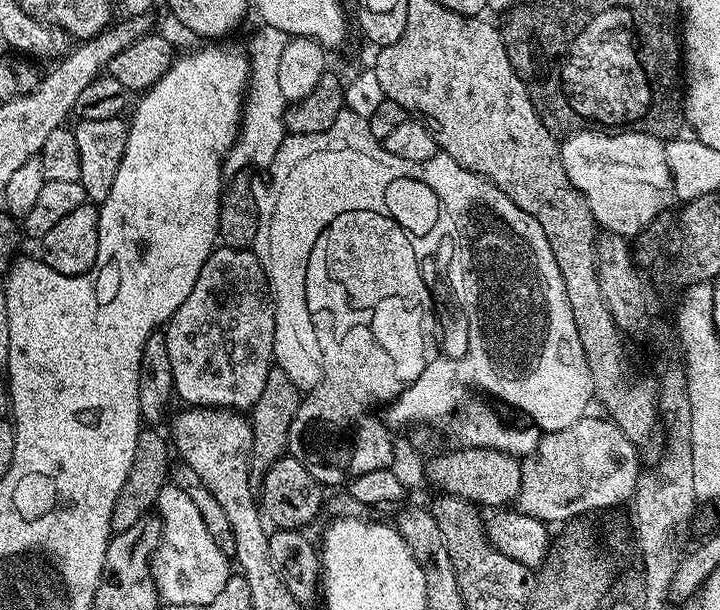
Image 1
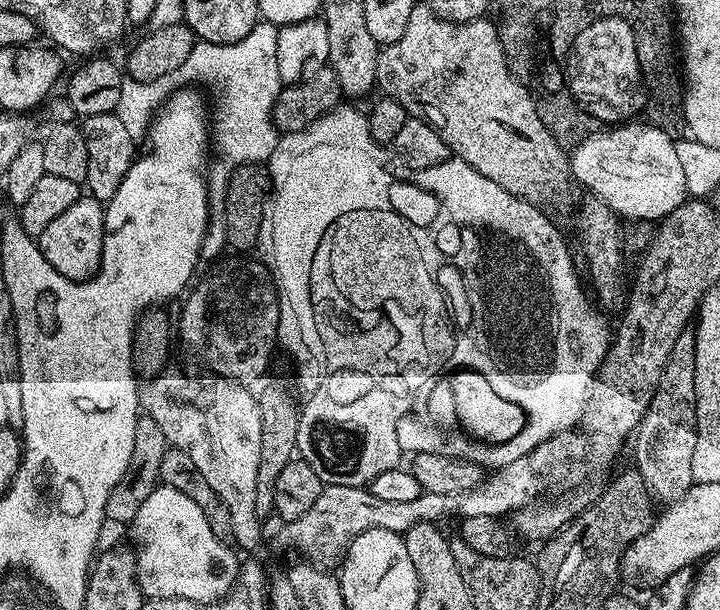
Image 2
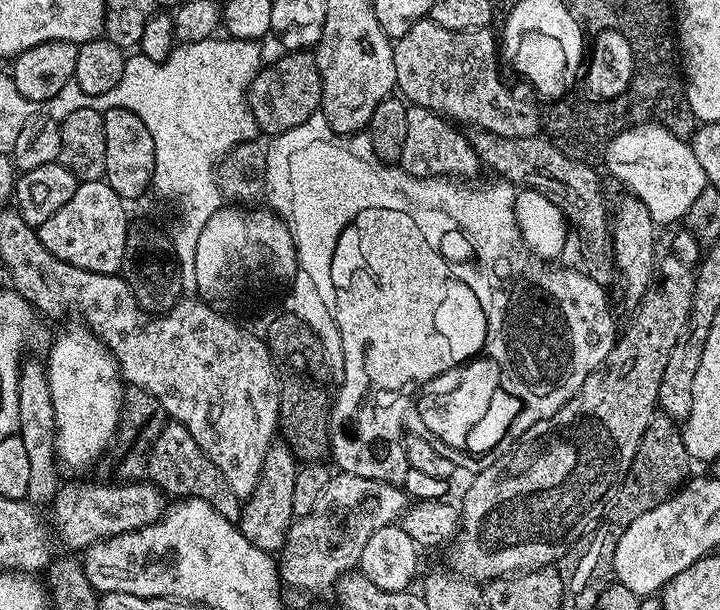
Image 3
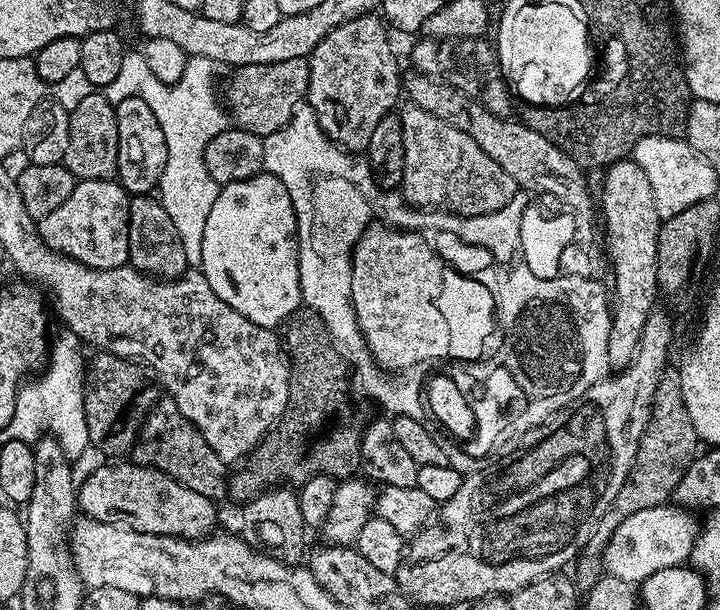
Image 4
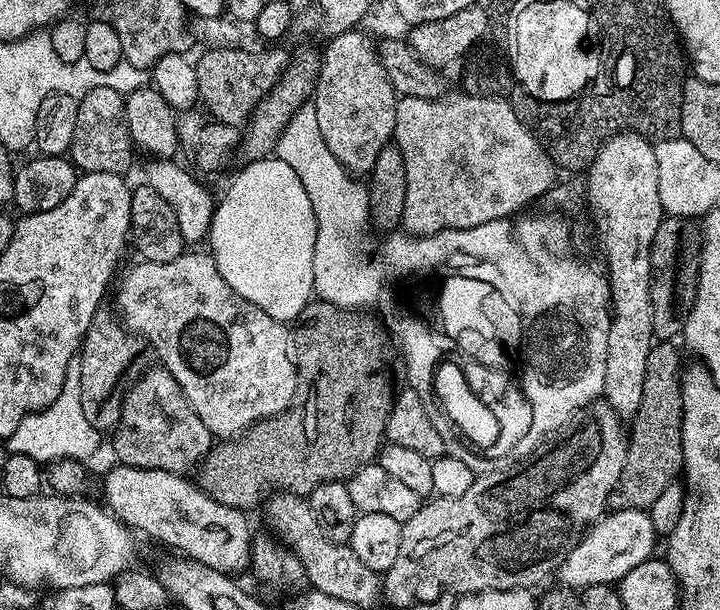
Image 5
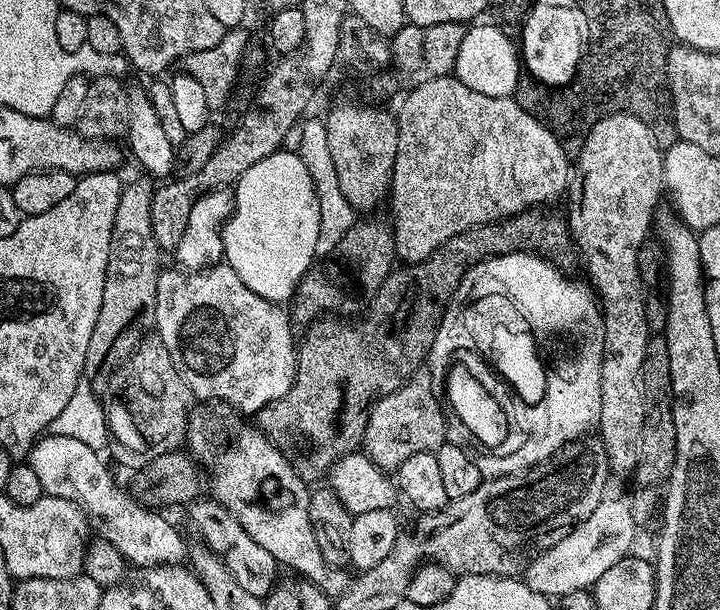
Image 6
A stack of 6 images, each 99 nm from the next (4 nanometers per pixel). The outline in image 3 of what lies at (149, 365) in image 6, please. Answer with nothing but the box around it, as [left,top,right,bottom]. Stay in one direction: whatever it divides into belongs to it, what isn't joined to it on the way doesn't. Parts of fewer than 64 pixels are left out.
[146,423,242,522]

